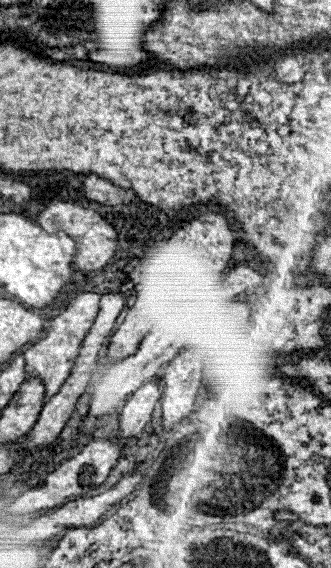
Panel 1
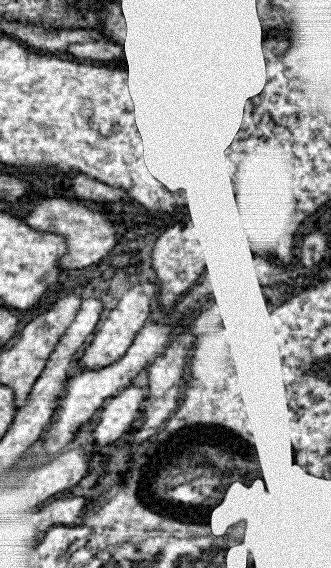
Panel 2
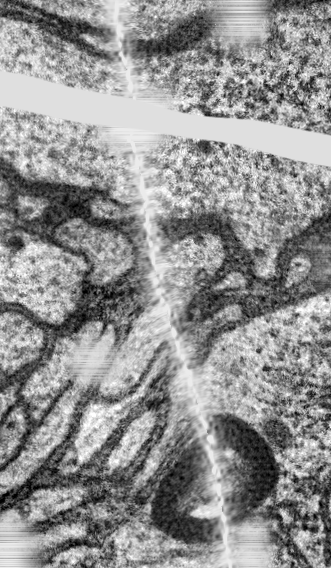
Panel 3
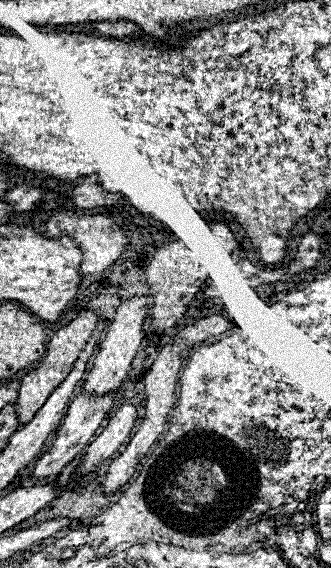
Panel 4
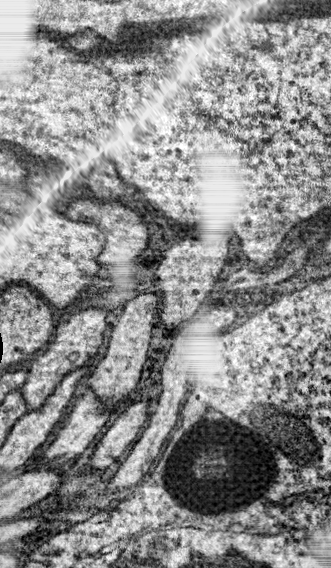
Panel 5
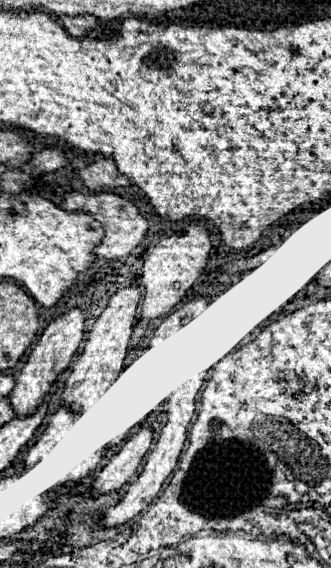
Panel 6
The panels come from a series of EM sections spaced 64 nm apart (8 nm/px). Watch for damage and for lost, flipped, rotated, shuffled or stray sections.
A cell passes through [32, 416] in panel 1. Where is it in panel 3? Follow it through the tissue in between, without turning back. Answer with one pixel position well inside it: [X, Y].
[9, 436]

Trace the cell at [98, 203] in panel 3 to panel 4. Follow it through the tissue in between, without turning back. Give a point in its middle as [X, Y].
[89, 196]

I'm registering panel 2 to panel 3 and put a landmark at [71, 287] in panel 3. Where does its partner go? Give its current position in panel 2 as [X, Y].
[49, 271]

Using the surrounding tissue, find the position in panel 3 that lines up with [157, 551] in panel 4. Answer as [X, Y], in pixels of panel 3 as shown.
[174, 564]

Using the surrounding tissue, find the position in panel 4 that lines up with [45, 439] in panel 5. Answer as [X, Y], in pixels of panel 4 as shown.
[28, 460]

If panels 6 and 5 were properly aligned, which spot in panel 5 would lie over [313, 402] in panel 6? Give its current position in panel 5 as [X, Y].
[308, 389]

